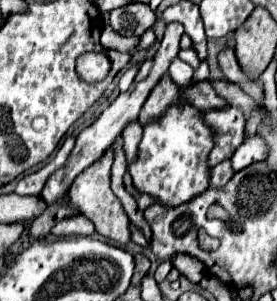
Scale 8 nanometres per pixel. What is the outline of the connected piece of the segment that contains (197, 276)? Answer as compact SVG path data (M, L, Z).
M176 254L170 258L172 262L172 268L176 268L182 276L186 276L190 282L198 284L202 280L202 270L204 270L204 264L192 256L184 256L184 254Z

